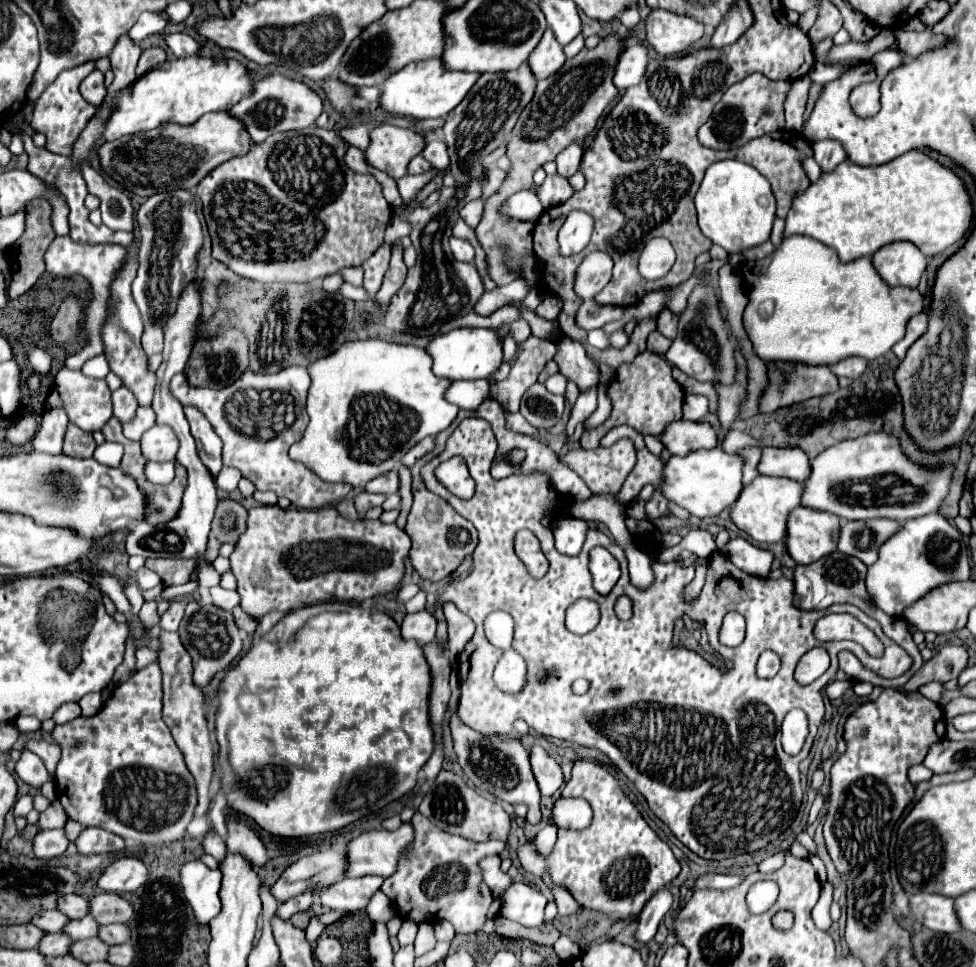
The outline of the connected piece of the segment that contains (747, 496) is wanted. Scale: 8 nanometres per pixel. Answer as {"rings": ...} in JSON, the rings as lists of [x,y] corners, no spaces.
{"rings":[[[756,476],[750,484],[744,486],[738,500],[730,508],[730,520],[744,530],[756,542],[784,542],[786,538],[786,520],[792,508],[800,506],[802,484],[790,478],[772,478],[772,476]]]}

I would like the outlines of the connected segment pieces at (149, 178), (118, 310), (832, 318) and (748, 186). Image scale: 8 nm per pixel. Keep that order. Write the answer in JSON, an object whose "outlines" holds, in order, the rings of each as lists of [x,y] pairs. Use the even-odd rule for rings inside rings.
{"outlines":[[[[210,112],[202,116],[202,120],[196,120],[190,126],[180,126],[180,124],[164,124],[162,128],[130,136],[126,140],[114,140],[114,142],[104,142],[98,148],[98,158],[100,158],[100,168],[104,174],[108,174],[112,180],[116,180],[122,188],[128,192],[148,198],[158,192],[174,190],[174,188],[184,188],[194,192],[196,184],[212,172],[216,166],[222,162],[246,154],[250,148],[252,140],[240,120],[234,120],[226,112]],[[132,138],[140,142],[142,146],[136,148],[136,156],[130,156],[130,144]]],[[[130,254],[128,260],[126,260],[126,264],[124,264],[124,268],[118,272],[116,282],[112,284],[112,296],[110,296],[112,316],[107,316],[106,324],[104,324],[102,330],[102,338],[104,338],[104,346],[106,346],[104,354],[108,358],[110,370],[124,382],[126,388],[130,388],[136,394],[138,404],[150,406],[152,404],[156,376],[152,372],[148,372],[146,354],[144,354],[142,344],[140,344],[142,320],[140,320],[138,306],[136,306],[136,302],[132,298],[132,292],[130,292],[130,284],[132,284],[132,280],[136,276],[136,270],[138,270],[138,258],[134,254]]],[[[806,236],[786,238],[774,254],[744,262],[738,268],[748,288],[748,304],[744,308],[744,328],[754,352],[764,362],[800,362],[800,364],[836,364],[850,356],[876,360],[884,356],[904,336],[910,316],[924,312],[924,296],[916,288],[890,288],[876,274],[870,258],[858,258],[842,264],[832,248],[818,244]],[[764,304],[772,304],[772,312],[764,312]]],[[[738,160],[714,162],[694,196],[698,224],[706,238],[720,244],[728,254],[758,246],[770,238],[772,222],[776,218],[776,200],[768,180],[750,164]]]]}

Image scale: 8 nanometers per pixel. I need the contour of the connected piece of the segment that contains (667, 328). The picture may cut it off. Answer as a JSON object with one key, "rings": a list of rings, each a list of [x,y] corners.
{"rings":[[[664,308],[658,316],[656,316],[656,330],[660,332],[660,334],[664,334],[666,338],[670,338],[670,340],[674,340],[674,334],[676,334],[676,324],[678,324],[678,314],[674,314],[674,312],[670,312],[668,308]]]}

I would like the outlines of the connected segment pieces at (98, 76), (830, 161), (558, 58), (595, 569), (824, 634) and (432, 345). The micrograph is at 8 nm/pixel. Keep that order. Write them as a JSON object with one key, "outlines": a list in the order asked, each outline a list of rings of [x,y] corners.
{"outlines":[[[[100,70],[90,72],[90,76],[86,76],[82,80],[80,86],[80,94],[84,96],[84,100],[88,100],[90,104],[98,106],[102,104],[102,100],[106,98],[106,86],[104,86],[104,74]]],[[[820,140],[812,144],[814,160],[820,164],[822,172],[832,172],[840,162],[846,160],[846,150],[836,140]]],[[[548,28],[544,32],[538,48],[534,48],[534,52],[530,54],[528,64],[534,72],[534,76],[538,80],[544,80],[550,74],[554,74],[564,62],[566,62],[566,56],[562,52],[562,46],[558,44],[558,40],[554,40],[554,32],[550,32],[550,28]]],[[[596,546],[590,552],[590,574],[594,578],[594,588],[598,588],[598,594],[606,596],[620,578],[618,560],[606,548]]],[[[828,614],[816,622],[814,636],[822,642],[826,640],[852,640],[860,644],[868,654],[876,656],[882,654],[884,646],[874,636],[872,630],[868,630],[862,622],[858,622],[850,614]]],[[[454,328],[450,332],[436,334],[424,350],[432,356],[432,368],[436,376],[448,380],[488,378],[502,364],[502,342],[498,334],[488,328]]]]}

